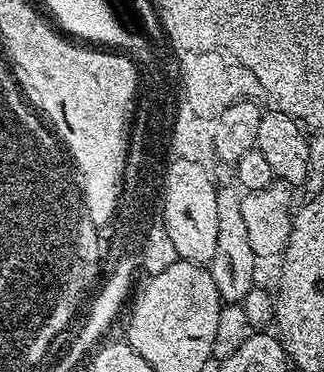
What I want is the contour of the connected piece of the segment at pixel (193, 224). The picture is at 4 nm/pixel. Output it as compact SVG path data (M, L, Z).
M187 159L183 164L173 165L167 181L166 216L170 237L179 258L194 265L209 266L212 251L216 251L216 185L210 182L207 166L195 168L195 160Z

